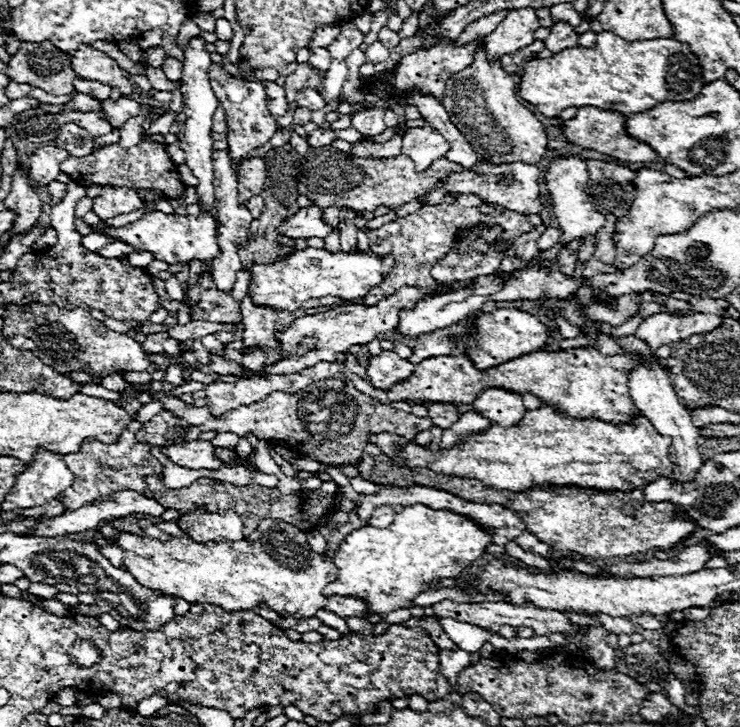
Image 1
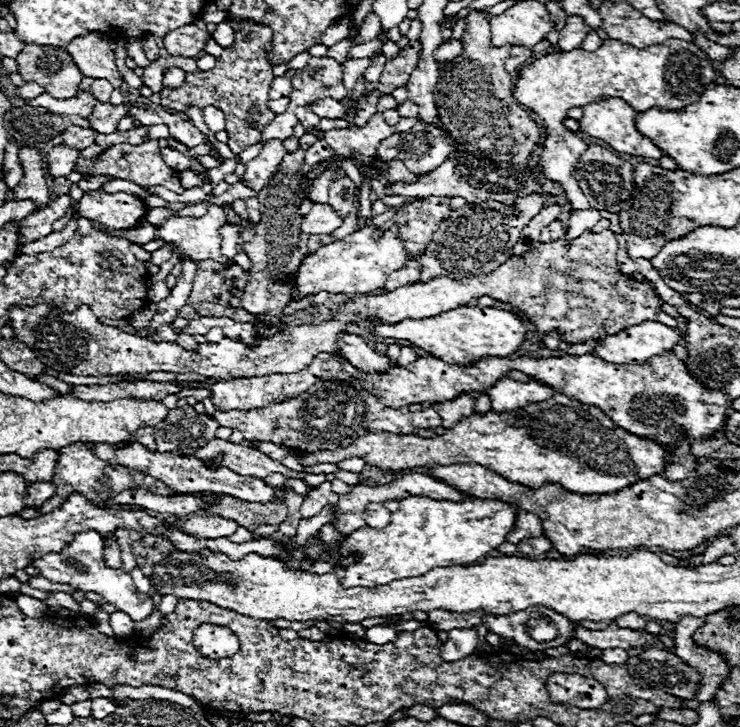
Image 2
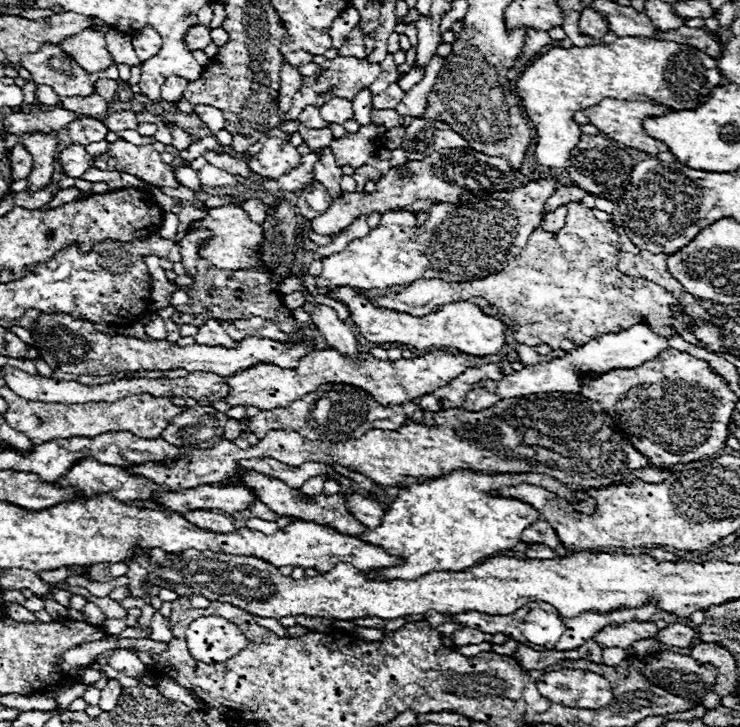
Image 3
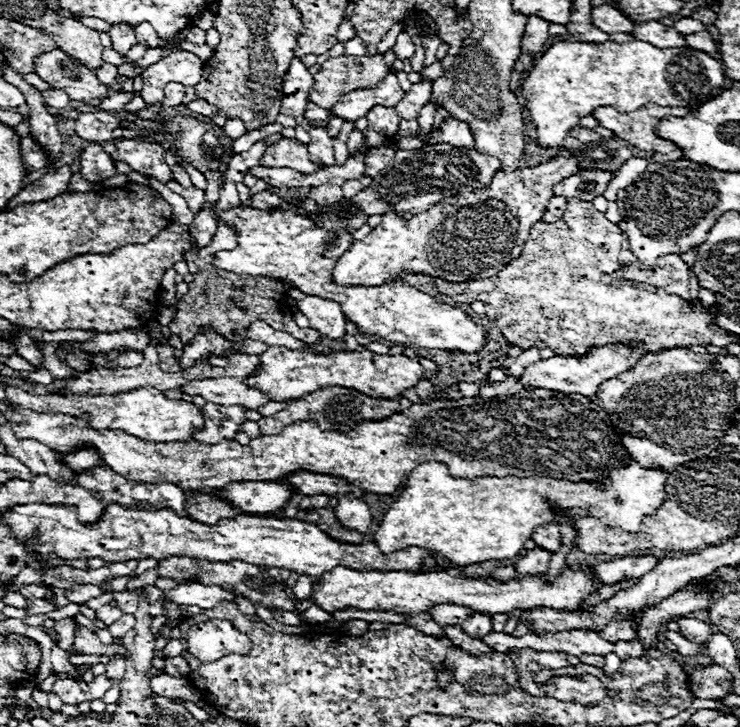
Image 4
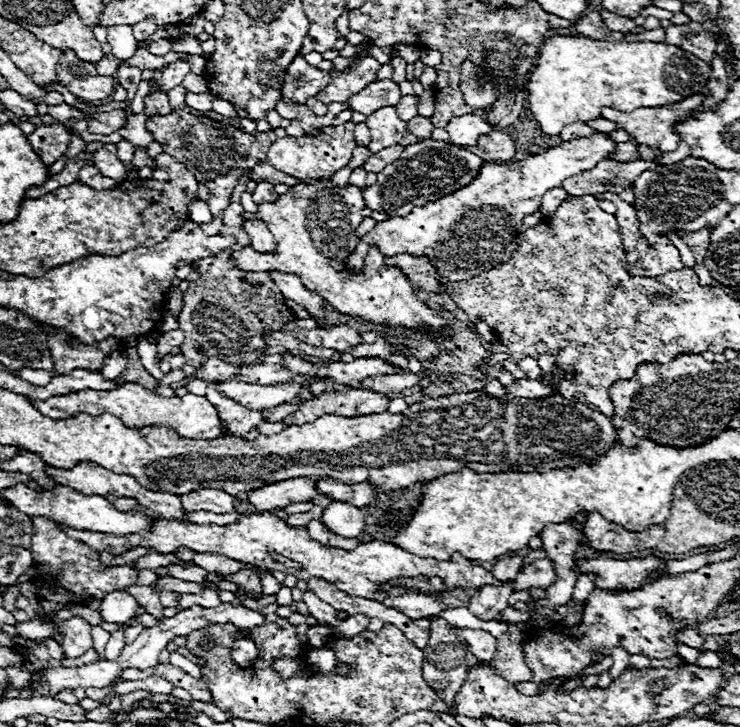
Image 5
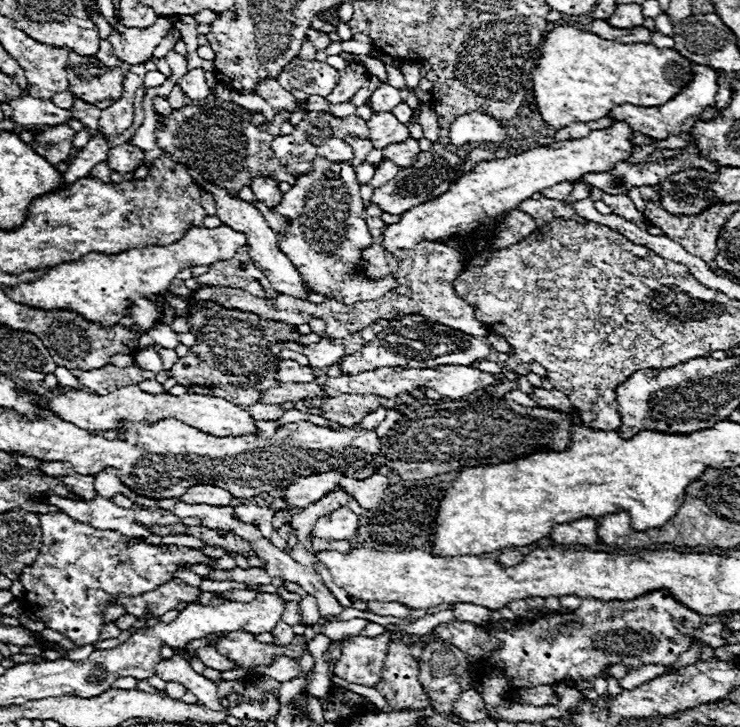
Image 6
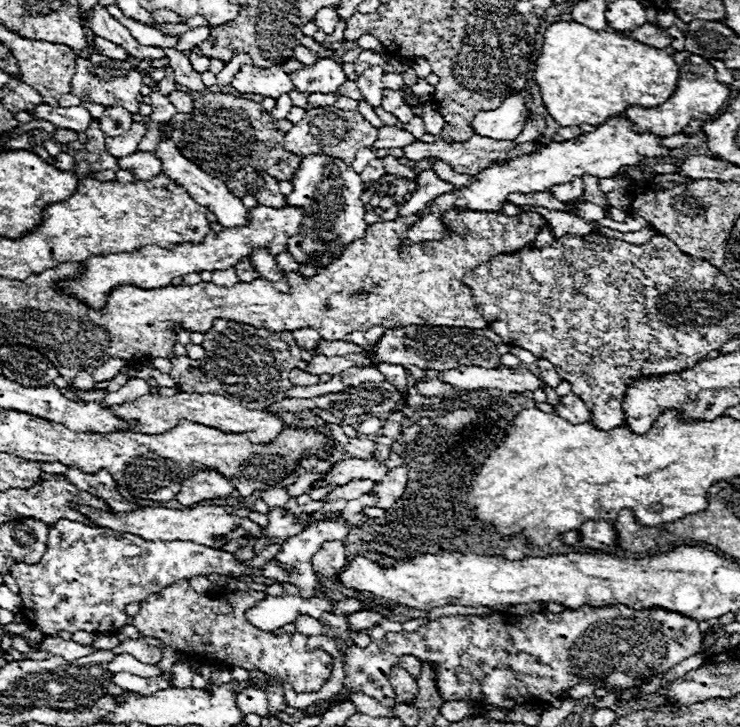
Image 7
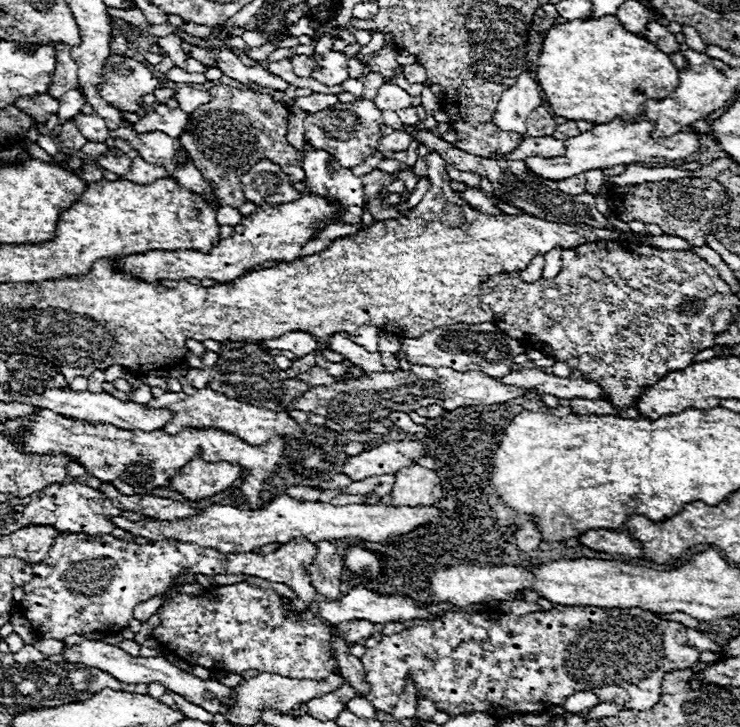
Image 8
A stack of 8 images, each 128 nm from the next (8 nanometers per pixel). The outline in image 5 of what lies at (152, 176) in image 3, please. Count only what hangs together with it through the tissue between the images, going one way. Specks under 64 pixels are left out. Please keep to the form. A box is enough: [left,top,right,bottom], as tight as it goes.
[132,148,158,168]

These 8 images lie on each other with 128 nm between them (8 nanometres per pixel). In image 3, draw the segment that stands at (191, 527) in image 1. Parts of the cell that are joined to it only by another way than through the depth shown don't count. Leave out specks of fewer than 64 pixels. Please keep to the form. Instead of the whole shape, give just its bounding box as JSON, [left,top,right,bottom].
[184,510,234,532]

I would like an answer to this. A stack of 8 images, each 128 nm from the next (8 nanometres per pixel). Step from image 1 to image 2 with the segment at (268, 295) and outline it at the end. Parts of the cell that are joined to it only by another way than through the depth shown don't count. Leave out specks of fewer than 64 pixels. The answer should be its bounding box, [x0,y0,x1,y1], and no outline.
[294,226,408,298]

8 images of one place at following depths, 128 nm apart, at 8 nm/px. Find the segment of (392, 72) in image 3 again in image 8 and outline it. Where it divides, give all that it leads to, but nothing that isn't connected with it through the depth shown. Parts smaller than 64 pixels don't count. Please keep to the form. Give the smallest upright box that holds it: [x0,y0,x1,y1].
[378,132,410,152]

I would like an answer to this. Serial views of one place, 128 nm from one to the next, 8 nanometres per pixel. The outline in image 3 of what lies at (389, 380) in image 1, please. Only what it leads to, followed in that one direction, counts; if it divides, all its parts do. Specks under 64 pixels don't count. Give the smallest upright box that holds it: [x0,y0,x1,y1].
[302,302,358,354]

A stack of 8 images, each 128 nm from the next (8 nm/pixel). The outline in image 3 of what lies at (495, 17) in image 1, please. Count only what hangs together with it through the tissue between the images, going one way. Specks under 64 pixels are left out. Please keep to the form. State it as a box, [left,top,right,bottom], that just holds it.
[396,56,444,118]

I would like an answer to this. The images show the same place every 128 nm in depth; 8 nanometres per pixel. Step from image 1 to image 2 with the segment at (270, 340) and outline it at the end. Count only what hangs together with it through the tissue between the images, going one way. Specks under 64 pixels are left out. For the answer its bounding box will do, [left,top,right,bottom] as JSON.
[242,150,304,316]

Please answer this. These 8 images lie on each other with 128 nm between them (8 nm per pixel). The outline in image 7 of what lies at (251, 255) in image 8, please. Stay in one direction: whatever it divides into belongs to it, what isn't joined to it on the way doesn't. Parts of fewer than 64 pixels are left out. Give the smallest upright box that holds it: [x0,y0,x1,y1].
[68,206,306,308]

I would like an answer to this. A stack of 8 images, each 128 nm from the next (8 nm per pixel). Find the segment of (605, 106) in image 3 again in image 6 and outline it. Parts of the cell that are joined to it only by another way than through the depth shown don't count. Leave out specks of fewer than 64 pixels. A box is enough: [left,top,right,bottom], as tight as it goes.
[610,62,716,140]

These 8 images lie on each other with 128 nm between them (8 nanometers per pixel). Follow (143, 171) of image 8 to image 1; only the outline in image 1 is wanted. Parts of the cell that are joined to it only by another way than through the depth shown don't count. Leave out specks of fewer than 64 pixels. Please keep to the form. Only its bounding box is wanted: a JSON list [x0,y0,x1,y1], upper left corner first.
[30,146,70,184]

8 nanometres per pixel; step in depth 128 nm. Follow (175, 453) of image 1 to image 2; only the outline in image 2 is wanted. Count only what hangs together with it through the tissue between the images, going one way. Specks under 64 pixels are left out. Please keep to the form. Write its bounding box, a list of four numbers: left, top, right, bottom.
[188,438,306,478]

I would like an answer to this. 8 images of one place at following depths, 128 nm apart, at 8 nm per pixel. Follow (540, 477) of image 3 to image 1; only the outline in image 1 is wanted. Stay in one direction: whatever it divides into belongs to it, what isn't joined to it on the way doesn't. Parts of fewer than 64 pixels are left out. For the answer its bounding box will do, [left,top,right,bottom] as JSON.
[326,504,492,614]

